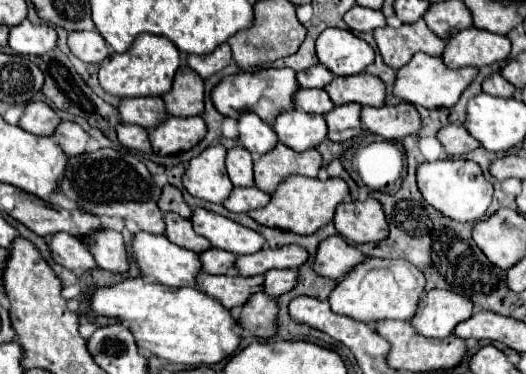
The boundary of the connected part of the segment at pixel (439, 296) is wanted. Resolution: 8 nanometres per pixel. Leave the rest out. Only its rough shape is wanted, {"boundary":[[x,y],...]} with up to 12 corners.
{"boundary":[[429,290],[413,314],[427,338],[447,338],[473,314],[451,290]]}

